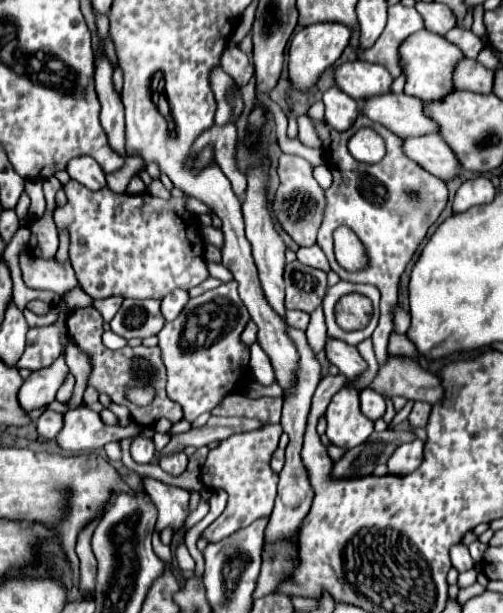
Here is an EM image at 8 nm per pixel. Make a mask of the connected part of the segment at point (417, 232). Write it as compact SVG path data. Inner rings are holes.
M360 115L352 129L344 133L336 133L324 119L312 119L316 125L316 133L322 139L322 151L326 157L326 165L330 167L330 173L334 177L334 183L330 189L326 189L326 201L328 205L324 207L324 221L318 229L318 245L324 249L332 271L340 275L342 281L350 283L370 283L380 289L382 299L380 299L380 323L376 331L372 333L372 345L374 353L378 359L378 365L384 365L388 361L388 337L392 333L392 307L398 303L398 281L400 275L404 273L406 265L410 263L412 255L420 247L422 239L426 237L430 225L438 219L442 209L448 203L448 189L446 183L428 173L426 169L420 169L416 161L404 157L404 149L400 149L402 139L392 135L390 129L384 129L384 125L376 125L374 121L368 121L368 117ZM360 127L372 127L376 129L382 139L386 141L386 155L378 163L362 163L356 161L348 153L348 139L356 133ZM346 225L350 227L360 241L364 243L368 257L370 257L370 267L366 271L358 273L348 273L336 261L334 254L332 233L340 227Z

